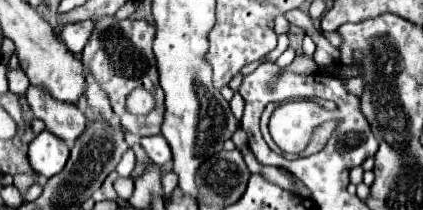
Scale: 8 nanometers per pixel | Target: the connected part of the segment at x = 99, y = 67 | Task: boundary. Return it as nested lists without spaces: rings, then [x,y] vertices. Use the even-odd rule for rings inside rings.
[[[112,16],[96,18],[94,22],[96,22],[96,28],[82,52],[82,64],[92,72],[94,80],[108,94],[110,104],[114,112],[120,116],[126,132],[136,136],[160,134],[160,124],[164,114],[164,94],[158,84],[158,70],[152,56],[152,40],[154,40],[156,28],[144,20],[116,20]],[[136,86],[146,88],[154,96],[156,106],[146,116],[136,116],[126,110],[126,98]]]

